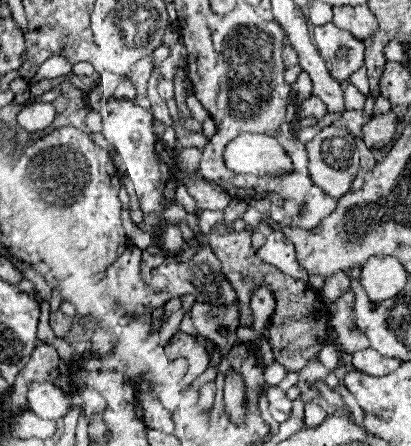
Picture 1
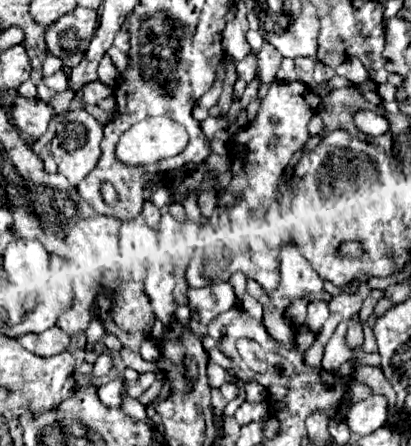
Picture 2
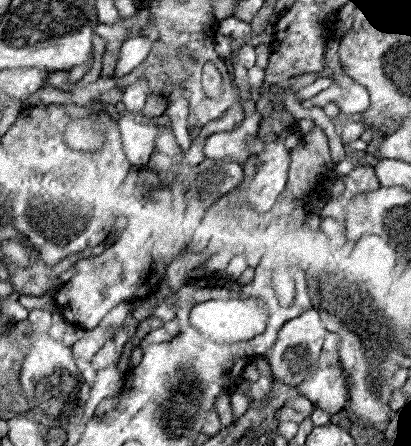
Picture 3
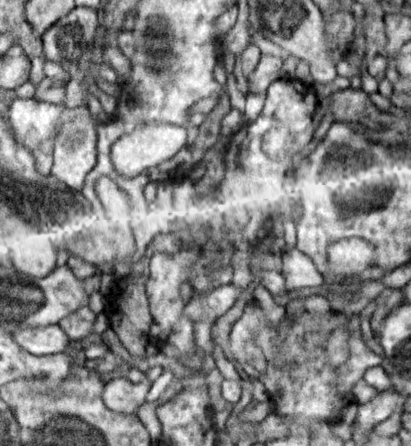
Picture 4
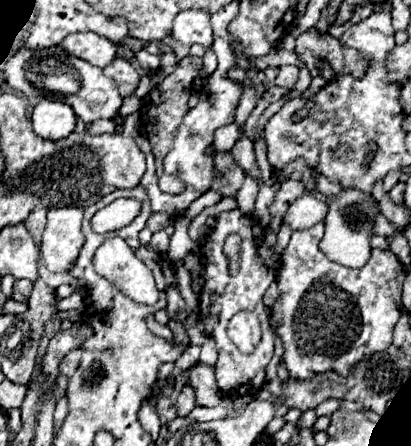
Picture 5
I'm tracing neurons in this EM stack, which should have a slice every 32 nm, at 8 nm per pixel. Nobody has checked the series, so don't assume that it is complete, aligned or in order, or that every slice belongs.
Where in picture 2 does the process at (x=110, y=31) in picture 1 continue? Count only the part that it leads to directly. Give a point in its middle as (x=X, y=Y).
(x=301, y=40)

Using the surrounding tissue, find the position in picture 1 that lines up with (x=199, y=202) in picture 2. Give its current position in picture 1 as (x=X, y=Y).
(x=211, y=218)

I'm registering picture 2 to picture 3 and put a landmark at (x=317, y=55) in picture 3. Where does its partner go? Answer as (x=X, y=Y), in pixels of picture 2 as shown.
(x=166, y=420)

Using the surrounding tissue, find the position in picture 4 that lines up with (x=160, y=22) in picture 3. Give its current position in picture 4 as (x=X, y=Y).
(x=324, y=389)

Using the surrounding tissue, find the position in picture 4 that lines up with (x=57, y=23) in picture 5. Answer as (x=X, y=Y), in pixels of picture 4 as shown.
(x=0, y=348)

